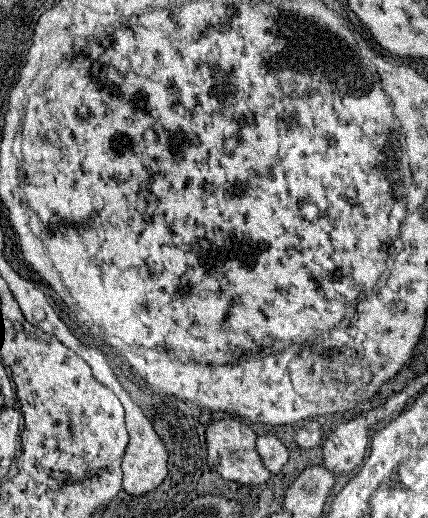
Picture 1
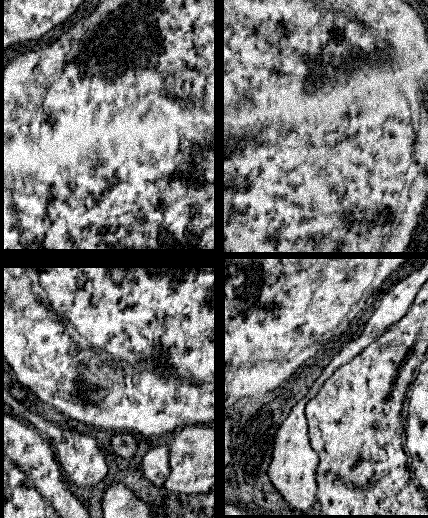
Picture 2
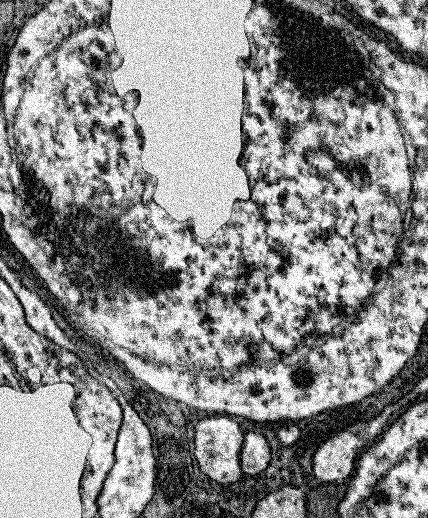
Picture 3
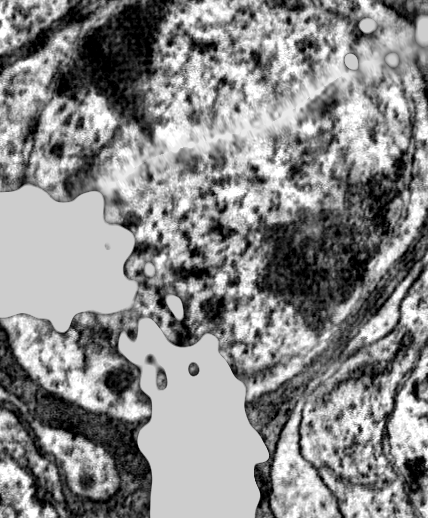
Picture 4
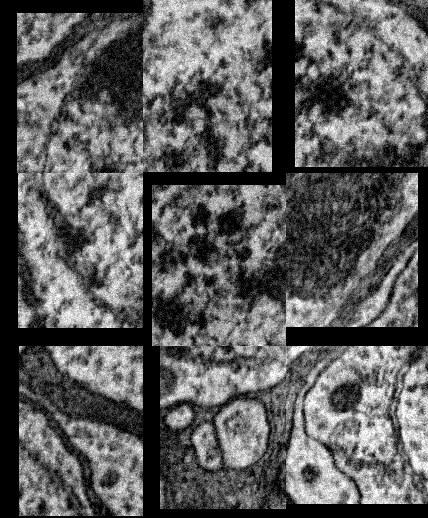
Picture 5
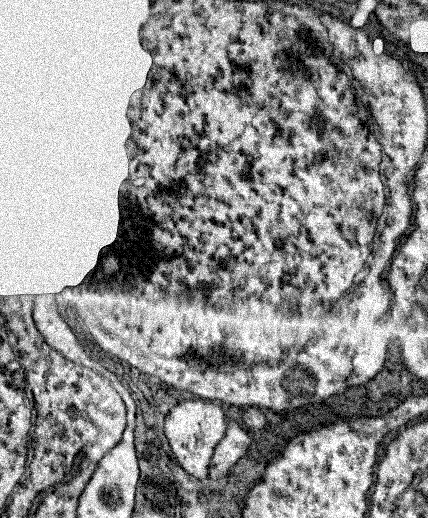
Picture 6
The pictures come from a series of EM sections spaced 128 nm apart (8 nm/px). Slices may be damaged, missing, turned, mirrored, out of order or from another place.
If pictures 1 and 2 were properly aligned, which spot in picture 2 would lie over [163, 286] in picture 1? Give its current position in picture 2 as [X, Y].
[266, 285]

